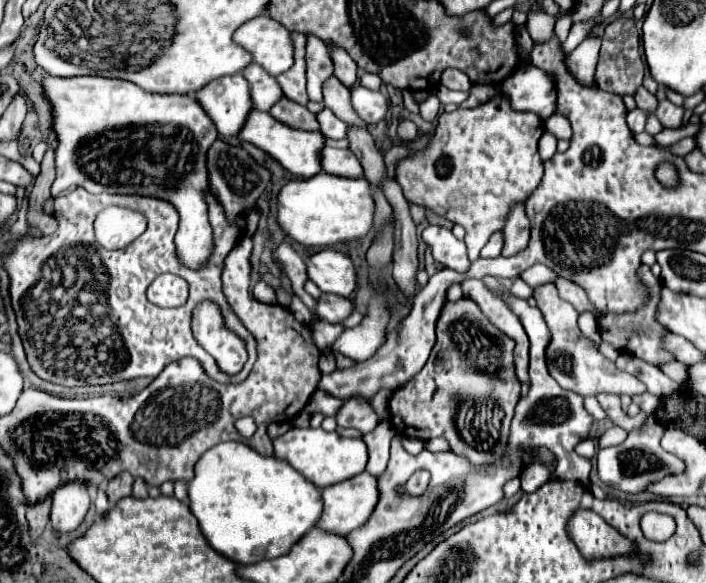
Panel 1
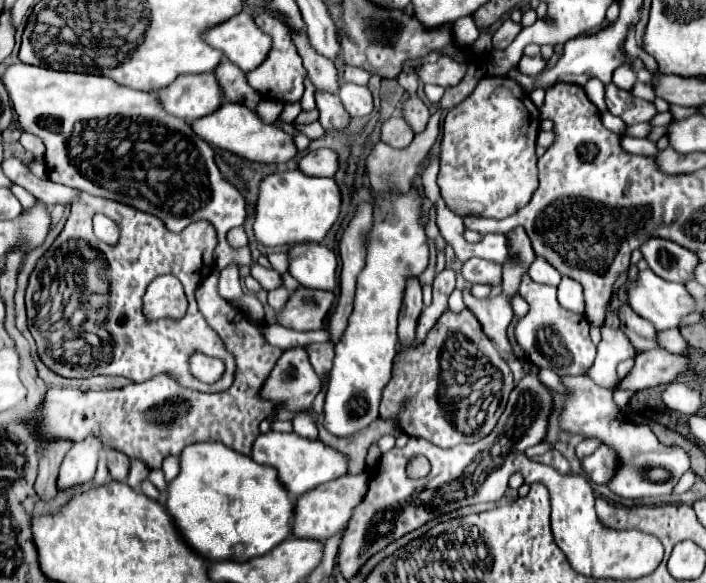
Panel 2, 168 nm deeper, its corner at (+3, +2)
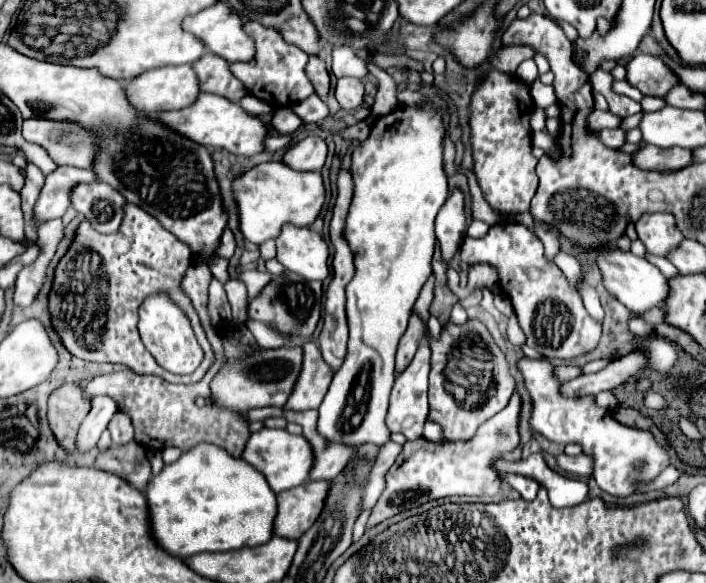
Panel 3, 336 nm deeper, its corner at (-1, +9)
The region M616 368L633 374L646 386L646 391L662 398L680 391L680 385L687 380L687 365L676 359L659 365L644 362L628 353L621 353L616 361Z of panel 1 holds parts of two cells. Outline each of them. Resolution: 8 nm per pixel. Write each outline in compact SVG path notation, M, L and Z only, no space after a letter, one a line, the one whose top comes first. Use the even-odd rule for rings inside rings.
M621 353L617 358L616 368L622 372L633 374L645 384L646 391L651 392L659 399L680 391L679 385L668 378L658 365L644 362L631 354Z
M676 359L670 360L670 362L665 362L658 365L659 369L671 378L677 385L684 385L687 380L687 365L682 364Z

